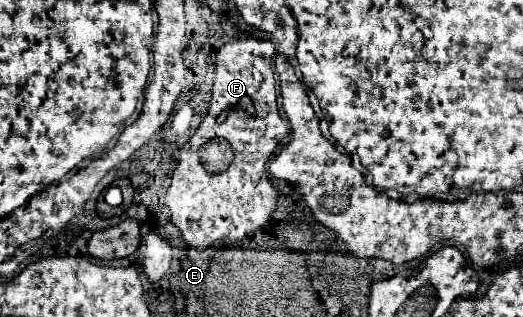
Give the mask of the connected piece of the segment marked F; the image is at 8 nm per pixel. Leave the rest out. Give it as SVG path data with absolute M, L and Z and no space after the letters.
M233 39L217 51L217 77L213 85L213 99L209 111L197 133L181 149L173 181L167 191L167 207L171 221L181 229L189 247L205 251L215 241L243 241L253 231L267 225L277 205L277 187L267 177L267 162L279 145L276 135L287 134L288 127L279 117L277 89L271 69L275 49L271 41L261 39Z

